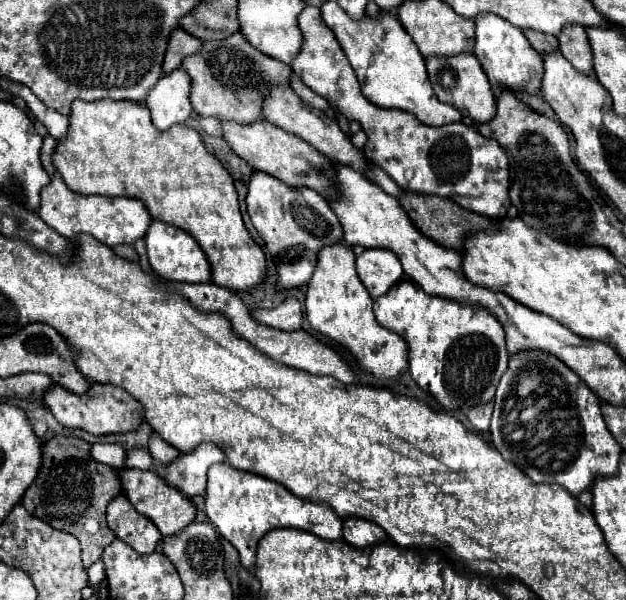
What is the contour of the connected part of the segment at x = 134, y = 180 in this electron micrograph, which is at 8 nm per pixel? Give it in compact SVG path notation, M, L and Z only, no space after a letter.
M74 100L72 104L72 112L68 116L68 130L64 134L64 138L56 144L56 150L54 150L54 156L52 156L52 162L54 166L58 168L58 172L62 174L64 182L68 184L68 188L72 188L74 192L82 192L82 194L102 194L102 196L132 196L132 198L140 198L146 206L148 206L148 212L152 214L154 220L162 220L166 224L172 224L176 228L182 228L186 232L190 232L190 236L196 238L196 242L202 246L204 254L208 256L208 262L212 266L212 280L214 284L218 286L228 286L228 288L234 288L238 292L246 292L248 288L260 284L264 280L264 274L266 274L266 256L262 252L260 246L256 246L256 242L250 238L244 222L242 222L242 214L240 214L240 204L238 204L238 192L236 192L236 186L234 186L234 180L232 176L228 174L228 170L212 156L206 152L204 148L204 142L198 134L198 130L190 128L190 126L174 126L166 132L158 132L150 120L150 112L146 106L142 104L134 104L132 100L96 100L96 102L86 102L86 100Z

